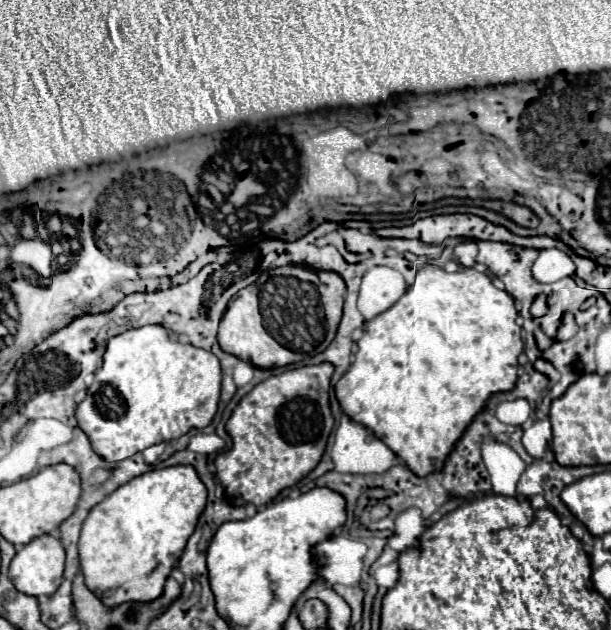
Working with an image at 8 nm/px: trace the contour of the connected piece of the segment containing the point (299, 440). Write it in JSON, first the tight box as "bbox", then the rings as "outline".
{"bbox":[215,362,335,506],"outline":[[[323,362],[317,366],[301,366],[293,370],[285,370],[281,374],[275,374],[261,384],[257,384],[233,410],[233,416],[227,422],[227,432],[233,440],[233,448],[221,452],[215,458],[217,476],[225,488],[227,498],[235,506],[243,504],[255,504],[265,506],[271,500],[275,500],[281,490],[297,484],[301,478],[305,478],[321,460],[327,438],[335,426],[331,408],[329,408],[329,380],[333,374],[333,366]]]}

